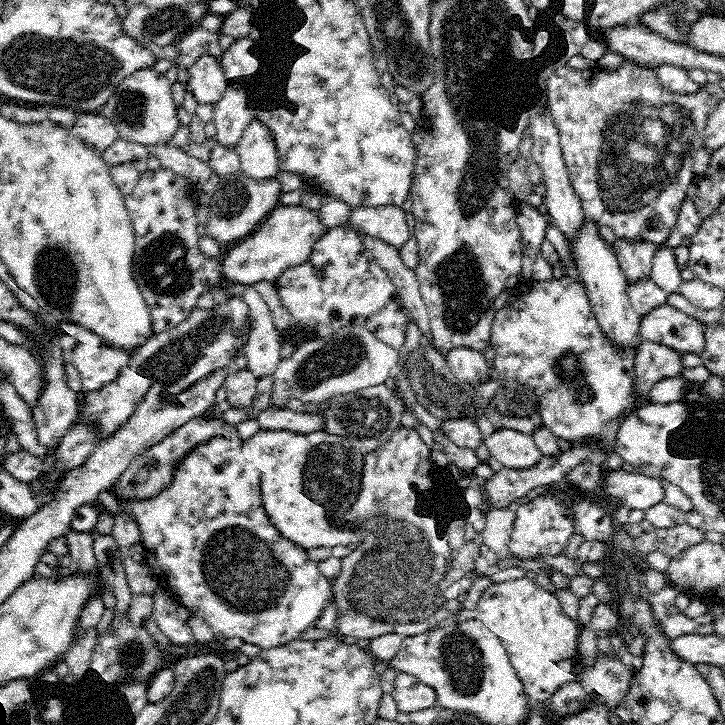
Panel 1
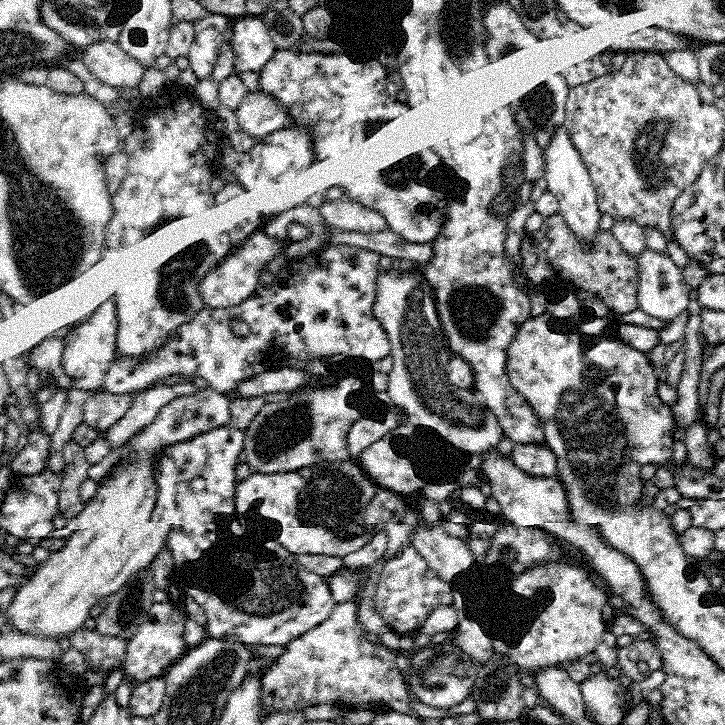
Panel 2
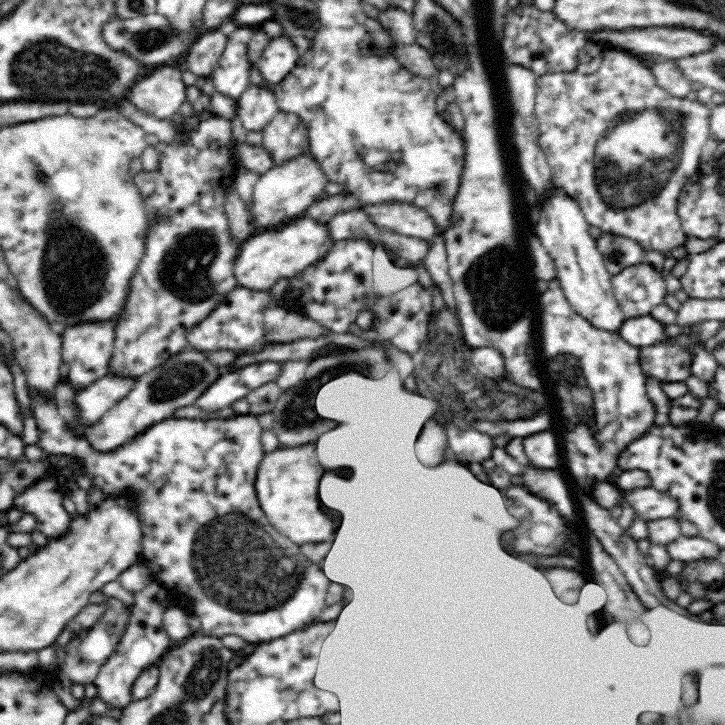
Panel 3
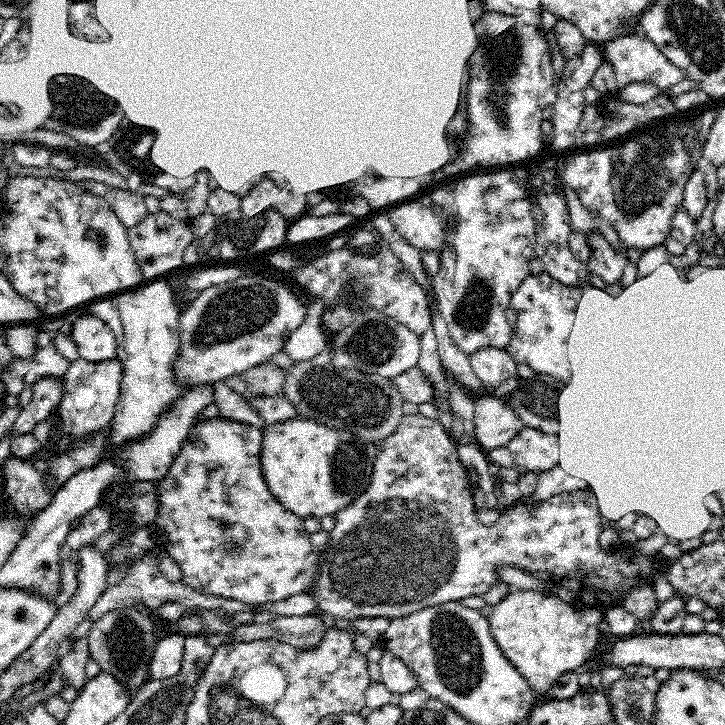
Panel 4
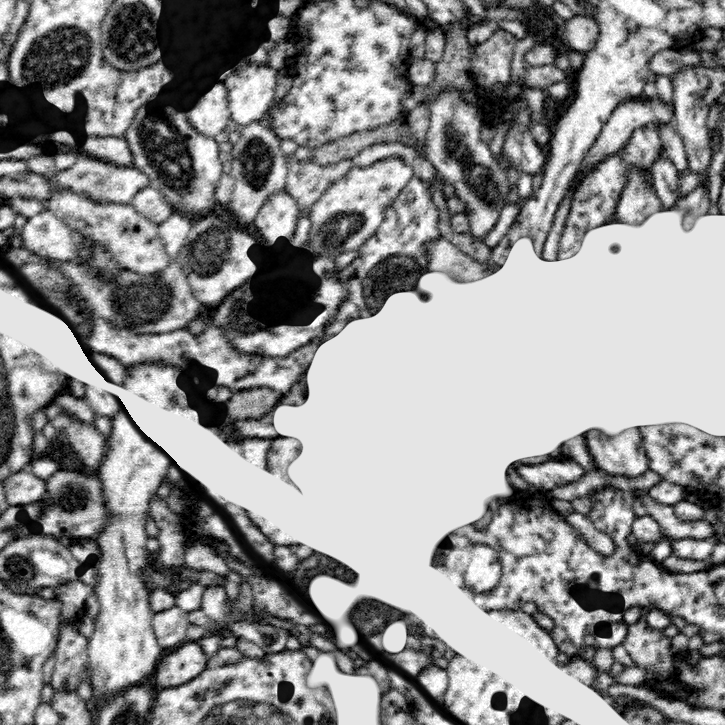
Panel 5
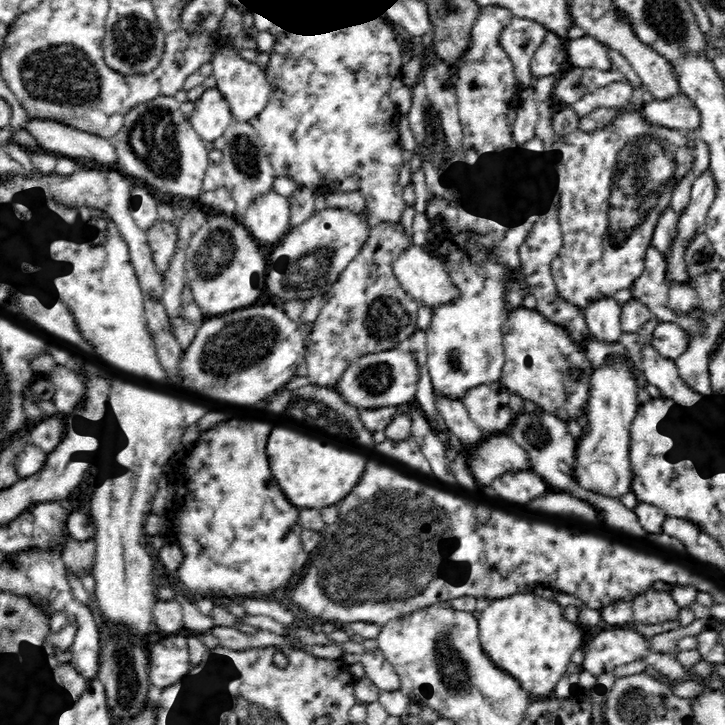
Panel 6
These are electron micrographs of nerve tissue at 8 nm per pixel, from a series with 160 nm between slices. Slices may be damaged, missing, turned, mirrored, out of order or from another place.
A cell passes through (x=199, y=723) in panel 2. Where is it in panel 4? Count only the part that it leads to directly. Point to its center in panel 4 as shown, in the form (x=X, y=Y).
(x=155, y=718)

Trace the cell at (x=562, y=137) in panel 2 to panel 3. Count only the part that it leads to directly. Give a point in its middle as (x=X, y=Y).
(x=587, y=283)

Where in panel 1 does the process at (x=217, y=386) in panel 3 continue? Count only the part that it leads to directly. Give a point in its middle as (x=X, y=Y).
(x=151, y=472)

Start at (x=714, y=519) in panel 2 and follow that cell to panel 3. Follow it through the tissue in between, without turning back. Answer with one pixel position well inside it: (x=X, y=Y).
(x=651, y=504)

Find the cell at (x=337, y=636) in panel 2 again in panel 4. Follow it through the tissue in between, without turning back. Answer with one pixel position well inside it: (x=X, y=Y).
(x=255, y=710)

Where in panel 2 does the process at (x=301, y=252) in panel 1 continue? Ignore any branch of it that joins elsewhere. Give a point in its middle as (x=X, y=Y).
(x=231, y=283)

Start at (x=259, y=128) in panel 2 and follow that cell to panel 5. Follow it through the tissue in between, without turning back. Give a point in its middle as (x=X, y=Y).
(x=276, y=221)

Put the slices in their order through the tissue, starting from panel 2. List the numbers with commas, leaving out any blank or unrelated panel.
2, 3, 1, 4, 6, 5

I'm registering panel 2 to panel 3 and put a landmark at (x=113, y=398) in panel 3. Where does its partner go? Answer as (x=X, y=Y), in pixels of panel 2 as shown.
(x=106, y=414)

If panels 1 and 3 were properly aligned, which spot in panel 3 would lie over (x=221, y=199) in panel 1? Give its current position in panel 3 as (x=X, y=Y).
(x=244, y=206)

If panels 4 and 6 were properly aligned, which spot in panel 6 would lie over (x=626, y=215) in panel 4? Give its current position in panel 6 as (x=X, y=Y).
(x=617, y=243)

